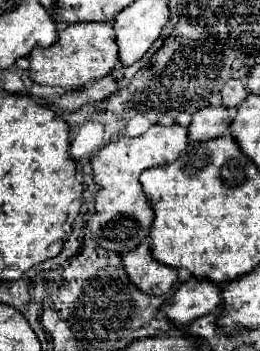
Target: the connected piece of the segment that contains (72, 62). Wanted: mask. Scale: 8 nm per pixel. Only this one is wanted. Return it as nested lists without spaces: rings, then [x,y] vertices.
[[[111,23],[67,25],[63,31],[59,31],[59,37],[51,47],[33,49],[29,53],[29,59],[31,59],[31,67],[29,67],[31,75],[29,77],[33,83],[51,85],[51,87],[65,87],[65,89],[83,87],[91,81],[101,79],[103,75],[111,73],[111,69],[119,63],[113,25]]]

